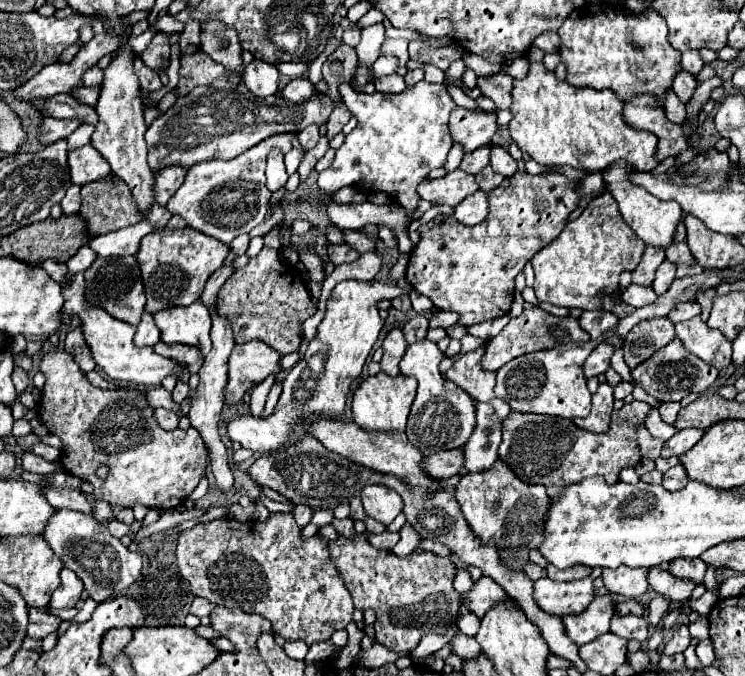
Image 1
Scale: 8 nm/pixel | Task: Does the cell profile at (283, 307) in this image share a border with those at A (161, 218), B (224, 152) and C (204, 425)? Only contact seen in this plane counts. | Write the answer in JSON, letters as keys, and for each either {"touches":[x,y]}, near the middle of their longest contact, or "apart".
{"A":"apart","B":"apart","C":{"touches":[228,321]}}

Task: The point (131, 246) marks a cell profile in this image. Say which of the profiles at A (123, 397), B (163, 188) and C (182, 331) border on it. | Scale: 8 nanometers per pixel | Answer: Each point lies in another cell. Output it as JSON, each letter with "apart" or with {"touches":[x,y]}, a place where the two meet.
{"A":"apart","B":"apart","C":"apart"}

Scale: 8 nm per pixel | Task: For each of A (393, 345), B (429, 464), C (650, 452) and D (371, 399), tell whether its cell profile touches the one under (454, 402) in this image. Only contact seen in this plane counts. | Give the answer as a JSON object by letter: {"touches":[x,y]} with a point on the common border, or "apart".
{"A":{"touches":[401,359]},"B":{"touches":[442,449]},"C":"apart","D":{"touches":[414,396]}}

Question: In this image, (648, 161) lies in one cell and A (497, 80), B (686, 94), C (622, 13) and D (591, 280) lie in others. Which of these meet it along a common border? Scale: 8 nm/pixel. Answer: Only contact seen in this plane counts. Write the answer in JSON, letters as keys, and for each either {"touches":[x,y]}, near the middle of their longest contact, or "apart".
{"A":{"touches":[510,94]},"B":"apart","C":{"touches":[596,89]},"D":"apart"}

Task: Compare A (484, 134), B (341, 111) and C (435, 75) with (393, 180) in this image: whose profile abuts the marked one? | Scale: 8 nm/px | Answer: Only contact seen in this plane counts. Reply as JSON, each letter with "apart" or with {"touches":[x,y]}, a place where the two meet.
{"A":{"touches":[447,125]},"B":{"touches":[347,108]},"C":{"touches":[433,82]}}

